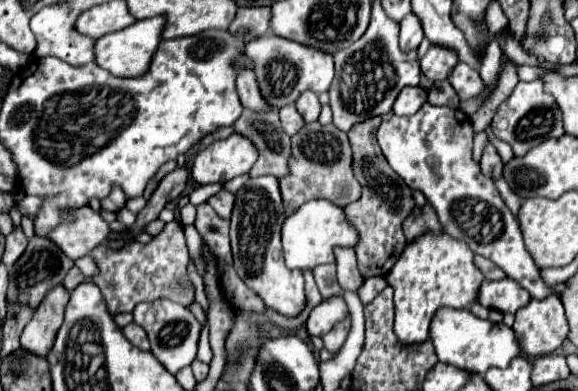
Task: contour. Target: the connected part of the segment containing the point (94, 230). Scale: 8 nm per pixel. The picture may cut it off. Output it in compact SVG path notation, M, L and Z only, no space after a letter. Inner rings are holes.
M90 206L86 208L76 208L74 210L74 220L62 220L54 232L48 234L50 240L62 252L76 260L86 256L92 248L96 248L100 242L104 242L110 234L108 224L100 218L98 212L94 212Z

